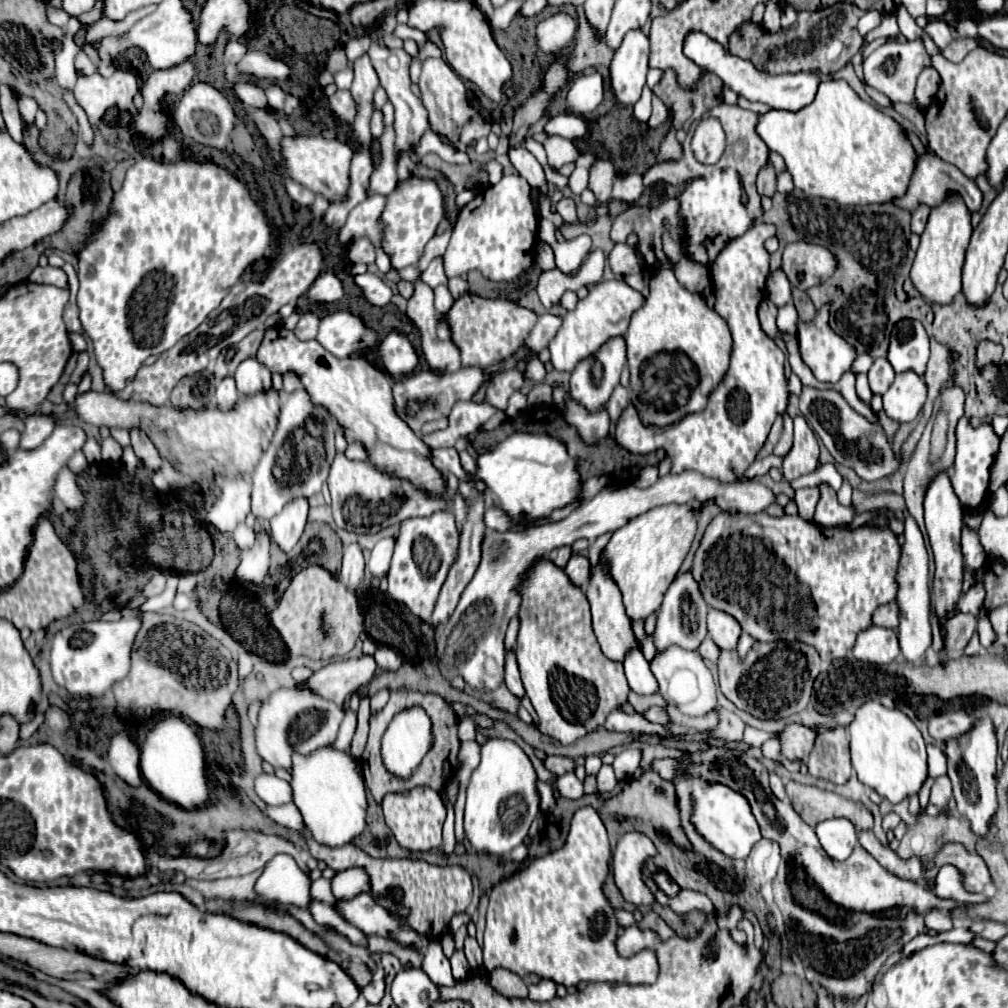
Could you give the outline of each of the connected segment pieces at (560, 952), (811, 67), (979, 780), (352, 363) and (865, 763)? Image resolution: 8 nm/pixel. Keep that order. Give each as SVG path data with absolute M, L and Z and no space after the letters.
M581 808L575 812L571 822L571 832L567 844L561 850L549 852L533 860L525 870L515 872L513 876L501 880L491 888L489 908L487 908L487 926L483 942L483 966L485 970L505 968L515 974L529 976L537 974L541 978L563 984L565 988L577 986L579 982L629 982L629 984L653 984L659 976L659 962L655 952L649 956L623 958L617 954L615 940L619 932L617 910L609 904L603 888L609 878L611 850L607 840L607 830L593 808Z
M837 2L823 10L799 12L797 22L789 28L781 28L777 34L769 34L755 22L743 22L731 34L731 54L751 60L759 70L769 74L785 72L811 72L819 76L833 76L841 70L863 46L863 36L857 32L857 20L863 10L851 2Z
M979 718L975 728L969 734L963 734L957 740L947 742L947 766L949 778L953 782L953 796L957 800L957 810L963 818L969 820L971 832L983 838L991 826L991 820L997 814L997 740L993 722L989 718Z
M279 328L279 332L265 332L263 344L257 352L271 372L293 370L299 374L305 390L315 404L323 404L345 426L347 438L361 442L377 468L383 468L399 478L411 480L415 486L431 494L445 494L441 472L429 462L429 448L415 436L409 426L395 414L391 380L385 370L367 358L335 358L317 340L299 340L293 332Z
M869 700L855 710L855 718L847 726L847 730L849 730L849 740L851 740L851 762L853 762L853 768L859 776L859 780L865 786L877 790L883 798L887 798L893 804L901 802L903 798L909 798L909 796L913 796L921 790L921 784L927 778L925 742L923 742L923 736L917 730L917 726L901 710L885 708L883 704L879 704L875 700Z

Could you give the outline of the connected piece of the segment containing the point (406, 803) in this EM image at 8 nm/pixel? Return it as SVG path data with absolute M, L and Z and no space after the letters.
M415 788L409 794L387 794L383 798L383 814L397 842L407 850L431 850L441 846L441 830L447 816L445 802L431 788Z

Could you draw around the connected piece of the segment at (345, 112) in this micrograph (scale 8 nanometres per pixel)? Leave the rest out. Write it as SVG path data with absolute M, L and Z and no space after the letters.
M337 90L331 98L329 98L331 110L341 118L341 120L353 120L355 118L355 104L351 98L349 90Z

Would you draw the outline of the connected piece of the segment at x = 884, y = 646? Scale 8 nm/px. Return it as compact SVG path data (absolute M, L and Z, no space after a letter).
M871 626L865 632L861 632L853 648L853 656L869 664L887 664L893 662L899 654L901 650L897 630L877 626Z

